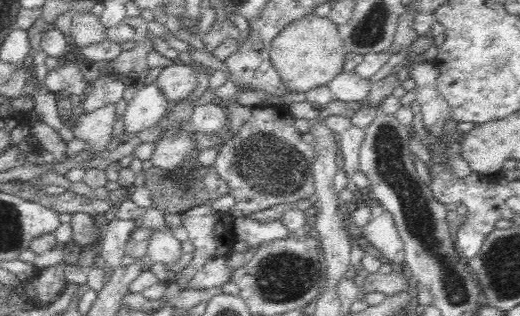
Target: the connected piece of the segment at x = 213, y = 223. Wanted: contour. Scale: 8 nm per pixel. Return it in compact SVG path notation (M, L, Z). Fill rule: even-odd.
M211 202L181 214L189 241L195 246L192 261L175 276L180 288L192 278L204 262L214 256L230 256L239 248L231 229L231 220L222 213L212 214Z

